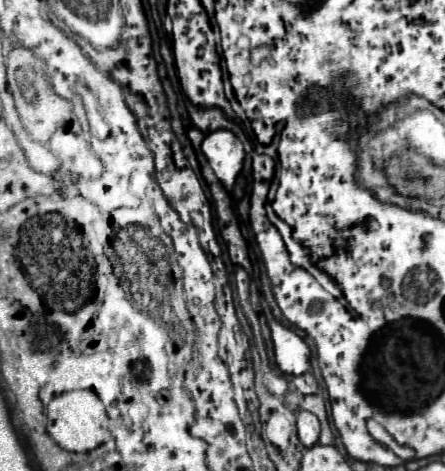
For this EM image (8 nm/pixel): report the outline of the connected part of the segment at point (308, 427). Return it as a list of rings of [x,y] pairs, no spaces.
[[[301,410],[297,414],[297,438],[305,448],[317,444],[319,430],[321,430],[321,426],[319,426],[319,420],[315,414],[311,414],[307,410]]]

